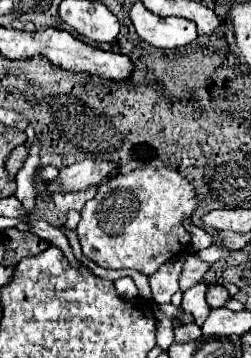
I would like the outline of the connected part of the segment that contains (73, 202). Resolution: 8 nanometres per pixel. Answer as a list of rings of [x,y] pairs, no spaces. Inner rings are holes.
[[[91,185],[91,187],[81,189],[81,191],[54,193],[52,198],[59,211],[69,211],[70,209],[81,211],[85,201],[91,199],[95,193],[97,193],[97,187]]]

